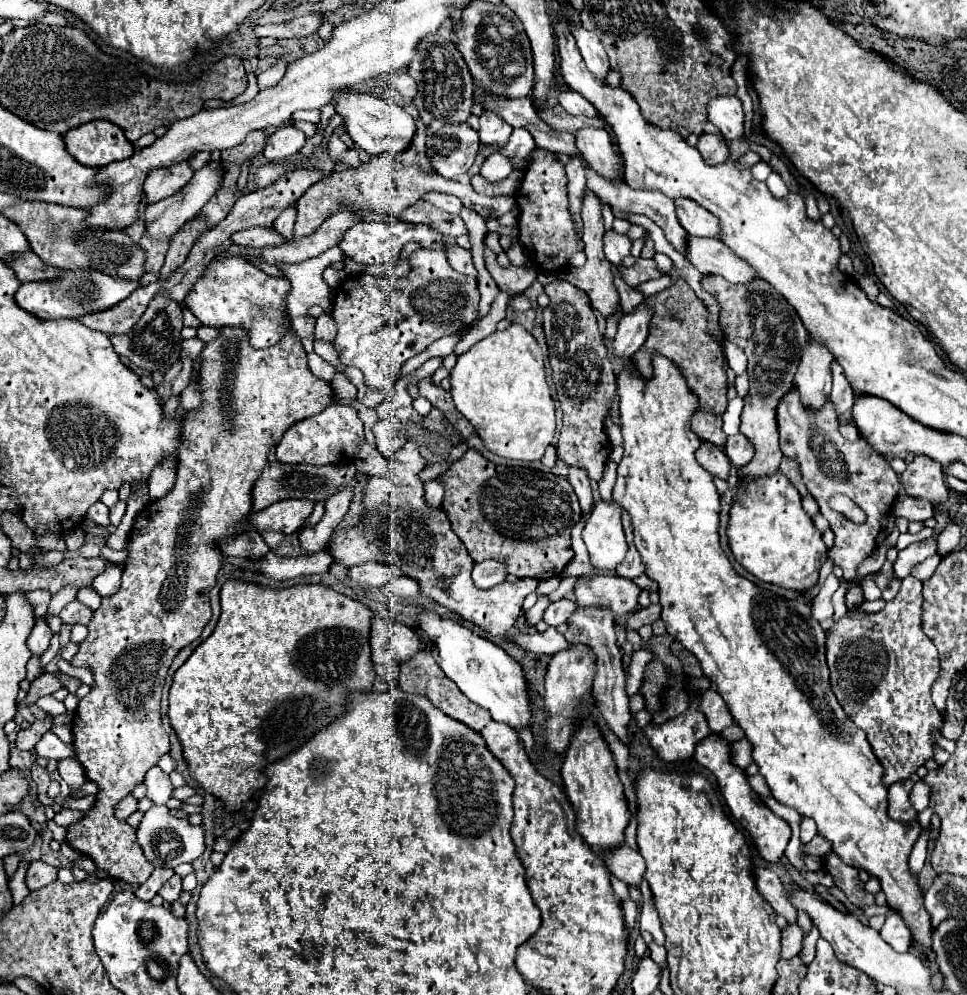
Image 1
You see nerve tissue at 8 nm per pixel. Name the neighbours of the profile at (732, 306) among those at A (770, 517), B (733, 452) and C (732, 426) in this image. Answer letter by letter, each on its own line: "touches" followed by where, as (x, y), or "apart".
A: touches (764, 475)
B: touches (753, 447)
C: touches (740, 420)

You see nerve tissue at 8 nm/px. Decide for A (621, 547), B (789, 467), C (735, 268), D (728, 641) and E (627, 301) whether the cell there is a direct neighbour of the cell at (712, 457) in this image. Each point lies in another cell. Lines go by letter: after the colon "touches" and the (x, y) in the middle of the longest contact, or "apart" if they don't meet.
A: apart
B: apart
C: apart
D: touches (700, 463)
E: apart

